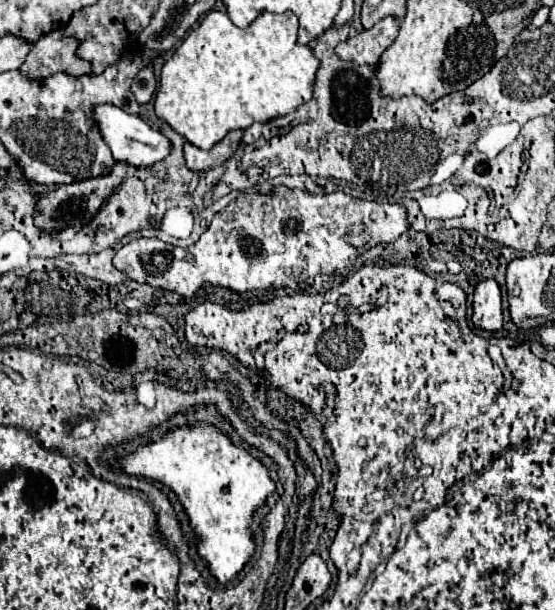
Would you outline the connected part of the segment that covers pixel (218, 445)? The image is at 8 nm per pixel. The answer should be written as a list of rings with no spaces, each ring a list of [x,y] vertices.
[[[207,424],[175,428],[159,442],[139,446],[127,458],[113,462],[113,466],[133,476],[159,480],[179,496],[201,540],[197,552],[207,560],[211,574],[221,584],[243,570],[255,552],[249,530],[251,514],[275,492],[275,482],[261,462],[251,458],[241,446],[235,446],[219,428]]]

